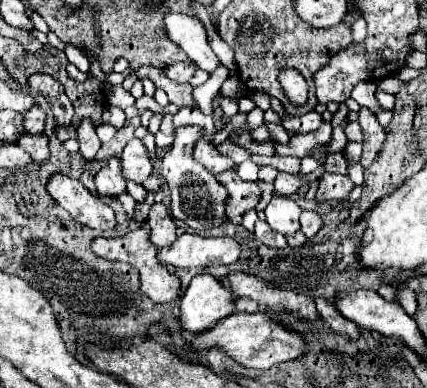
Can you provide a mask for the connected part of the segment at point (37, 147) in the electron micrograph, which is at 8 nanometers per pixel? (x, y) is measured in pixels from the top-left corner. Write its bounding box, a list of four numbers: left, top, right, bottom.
[18,133,50,163]

